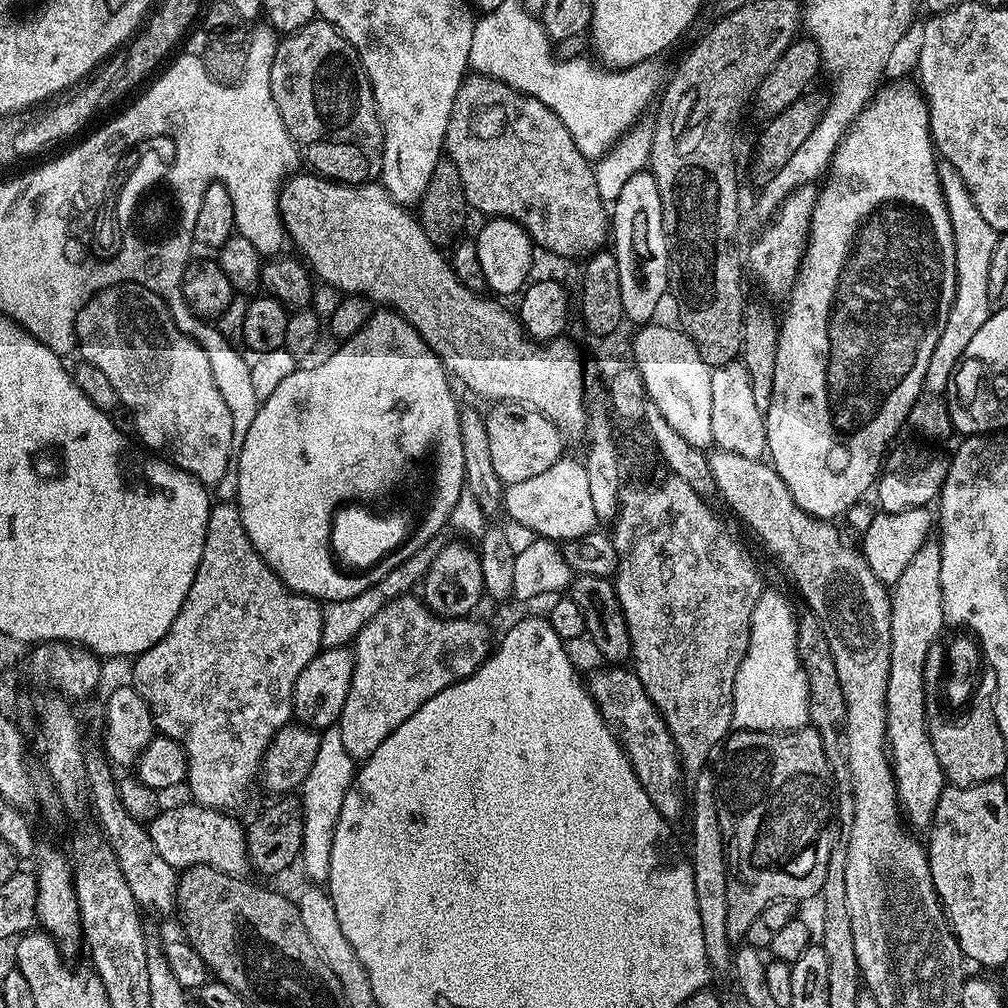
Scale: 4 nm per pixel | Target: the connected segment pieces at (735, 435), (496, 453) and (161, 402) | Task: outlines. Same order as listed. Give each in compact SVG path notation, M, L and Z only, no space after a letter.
M733 362L723 364L721 368L712 369L712 377L710 378L710 430L712 431L712 444L730 454L742 454L742 458L759 460L768 451L765 409L760 408L754 398L750 386L750 374L744 369L743 363Z
M493 403L489 407L493 408L484 416L486 435L490 438L490 458L494 461L498 478L507 486L514 482L526 482L526 478L534 478L534 474L550 470L550 466L565 455L565 433L553 420L537 412L535 407L500 403Z
M111 284L110 287L103 288L102 291L90 297L82 306L80 313L76 315L76 343L78 352L82 354L80 355L82 360L86 363L92 363L99 370L102 370L106 377L110 378L111 385L117 391L119 403L132 411L132 416L136 419L136 432L140 435L141 442L139 441L139 443L145 449L153 448L153 453L159 454L165 460L175 464L183 472L189 472L194 479L199 480L205 486L215 486L218 482L222 482L222 474L226 474L226 466L230 460L230 450L232 449L230 438L234 434L230 406L226 406L222 394L218 394L218 386L214 386L214 373L210 370L210 361L206 358L206 350L194 338L190 338L186 334L182 334L182 330L178 330L178 326L168 309L168 301L141 284Z

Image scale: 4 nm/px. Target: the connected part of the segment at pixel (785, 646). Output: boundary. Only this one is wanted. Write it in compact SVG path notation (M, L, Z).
M766 590L758 598L758 606L754 606L754 614L750 618L750 642L746 650L746 658L742 658L742 666L738 666L738 678L734 678L734 702L732 703L732 727L742 732L774 732L783 734L785 732L796 732L799 728L805 727L809 723L808 719L808 679L806 670L800 661L798 654L798 626L796 621L798 612L792 609L792 604L780 592Z

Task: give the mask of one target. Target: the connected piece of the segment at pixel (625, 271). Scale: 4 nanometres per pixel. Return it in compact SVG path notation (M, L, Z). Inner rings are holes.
M651 171L634 174L634 178L622 186L622 194L618 194L611 205L610 217L610 244L620 267L618 275L622 310L629 321L632 319L636 326L643 326L651 321L658 298L670 288L668 239L662 222L662 198L658 198L658 182L654 182Z

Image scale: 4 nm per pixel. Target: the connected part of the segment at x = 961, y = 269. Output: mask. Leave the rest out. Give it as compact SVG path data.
M947 162L939 165L942 194L945 198L946 209L949 210L950 223L953 226L955 265L957 267L957 290L950 310L950 318L946 319L946 330L942 330L942 338L938 339L938 346L934 347L930 357L930 364L926 369L923 391L928 394L944 394L952 382L952 375L956 373L956 366L960 363L966 346L970 346L974 334L982 330L986 318L993 310L986 298L986 286L989 285L989 271L991 259L998 234L986 218L974 206L974 198L970 190L966 190L966 182L962 182L962 174L954 170Z

